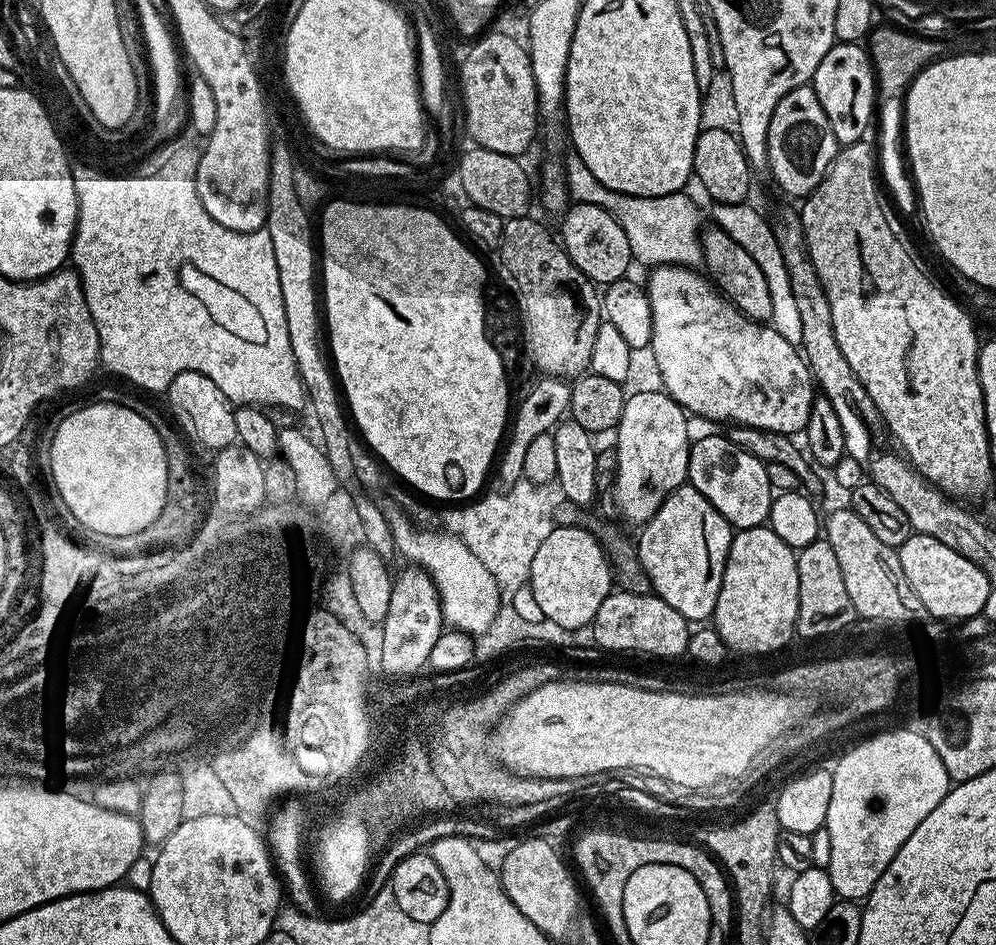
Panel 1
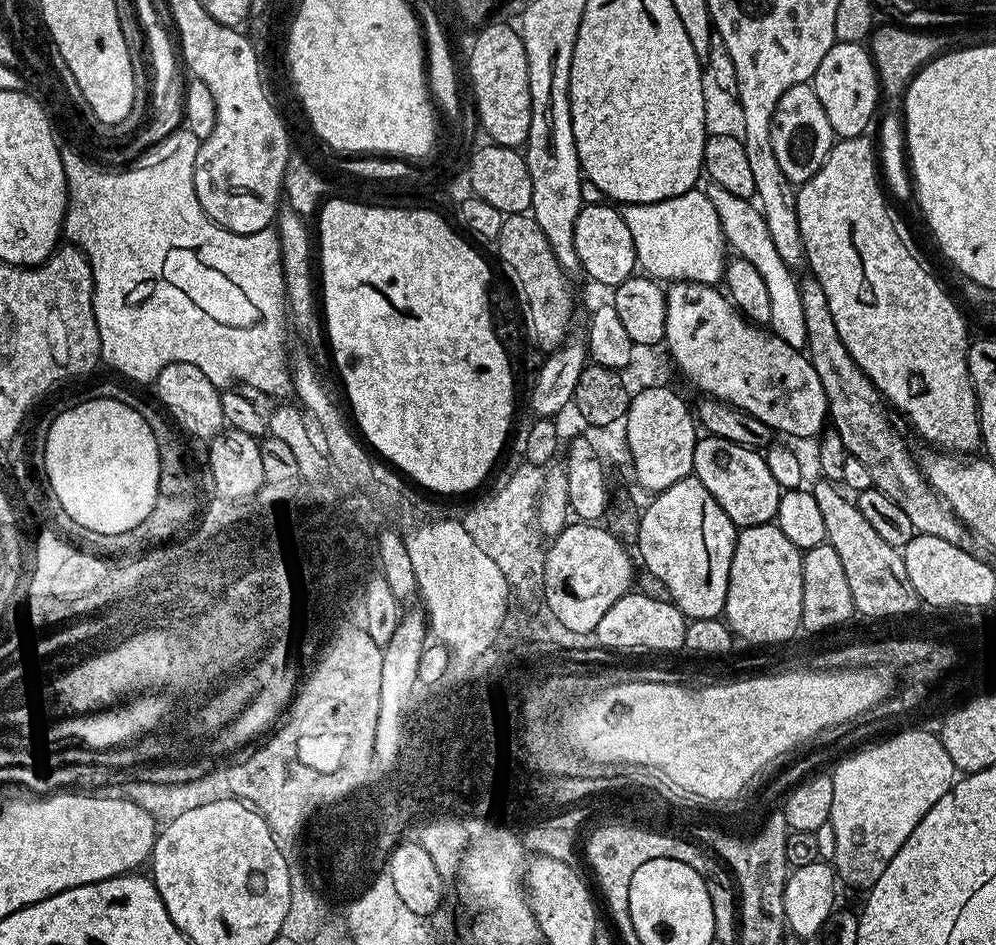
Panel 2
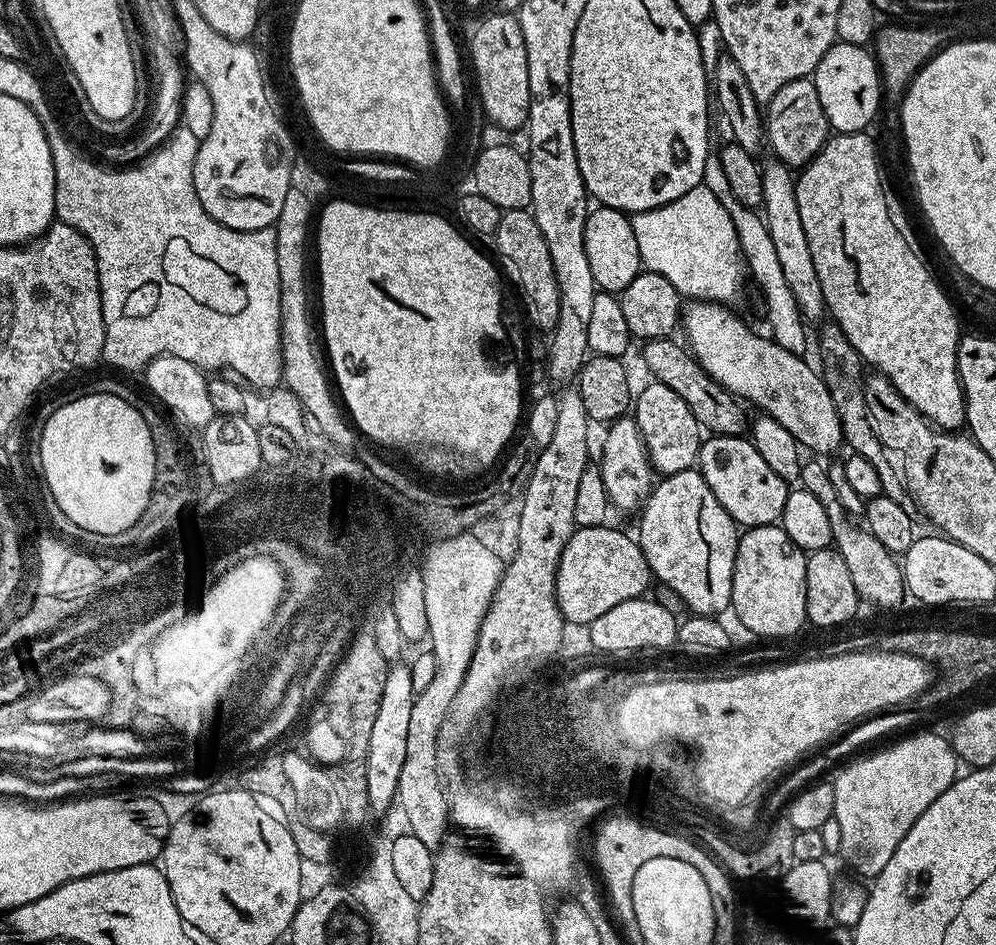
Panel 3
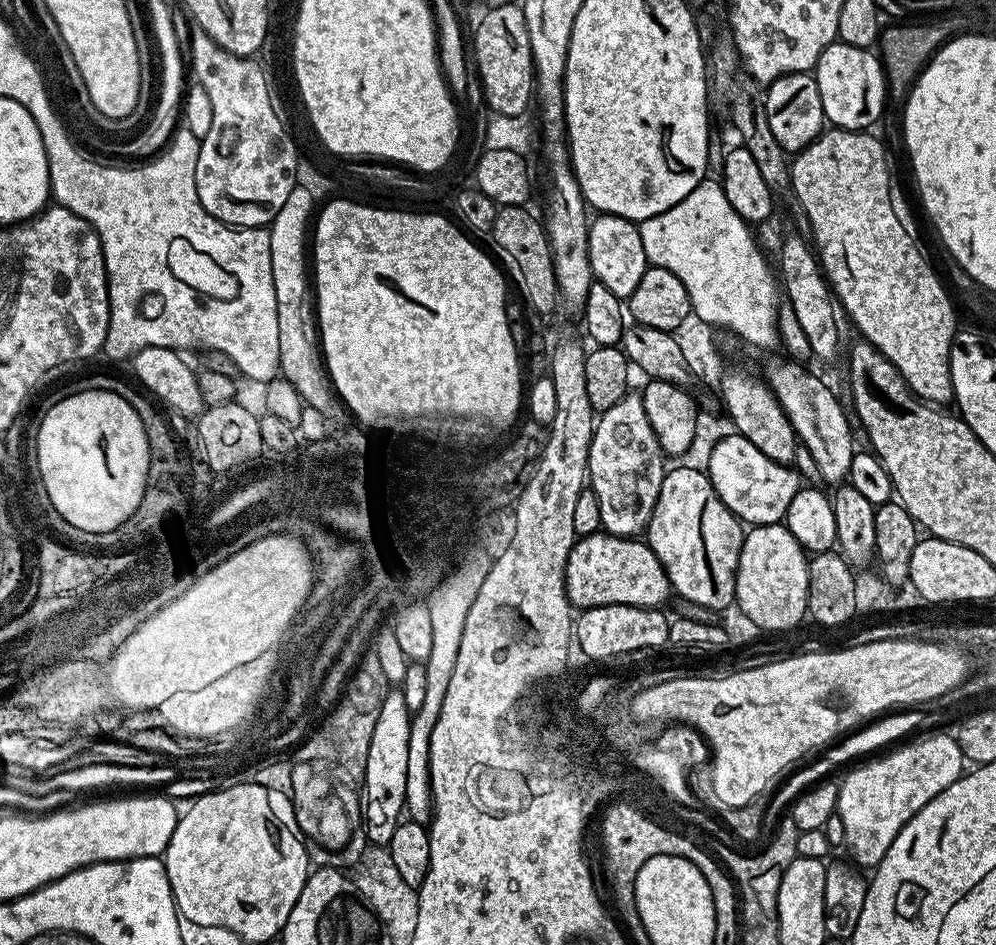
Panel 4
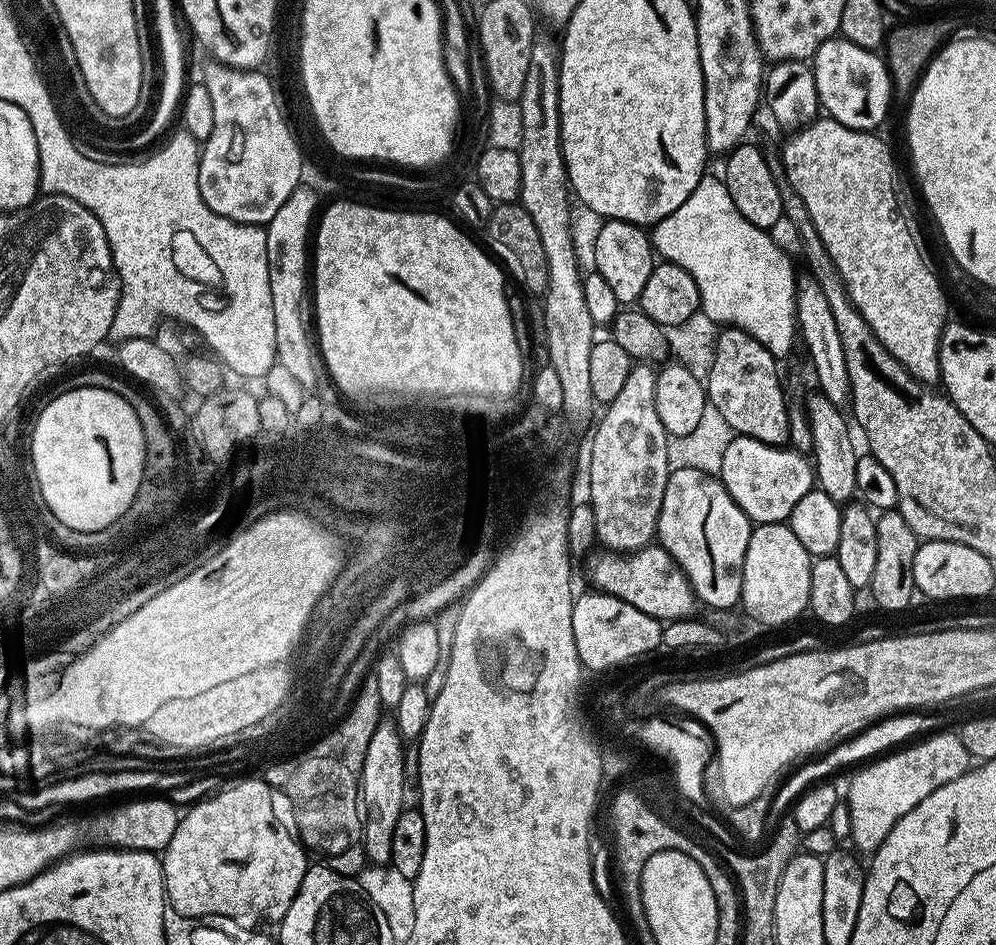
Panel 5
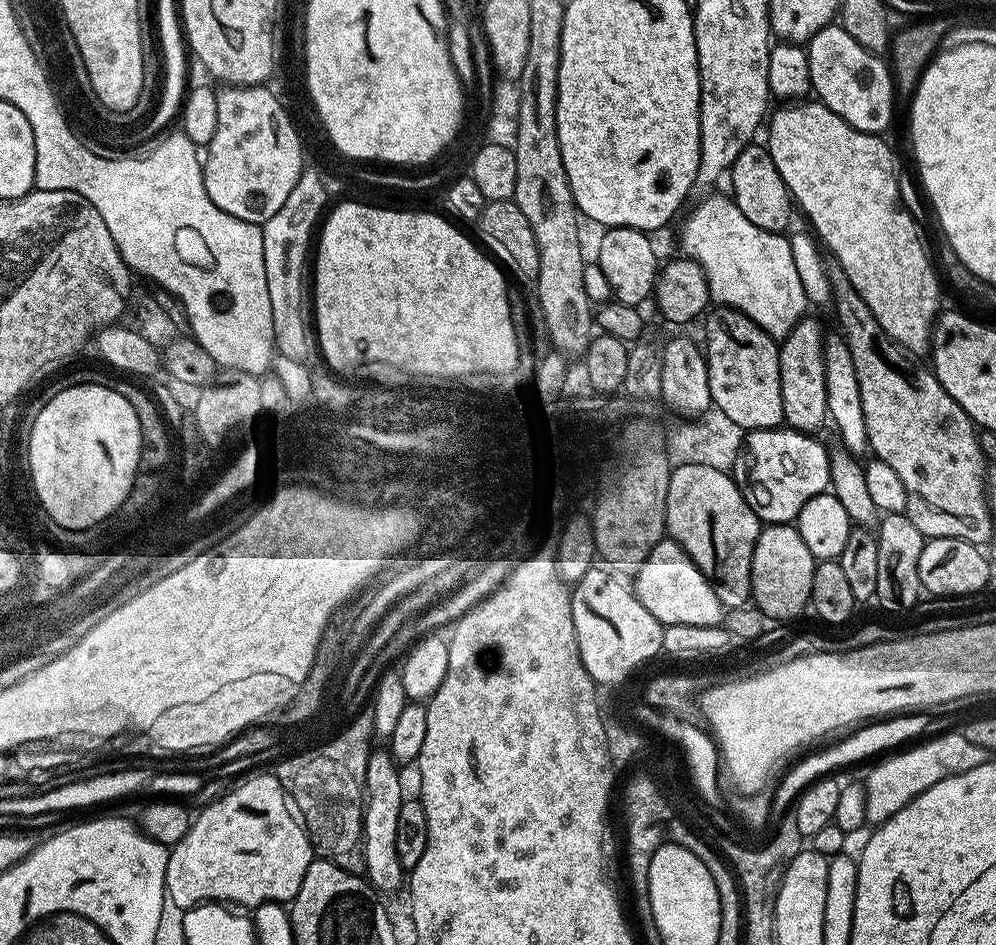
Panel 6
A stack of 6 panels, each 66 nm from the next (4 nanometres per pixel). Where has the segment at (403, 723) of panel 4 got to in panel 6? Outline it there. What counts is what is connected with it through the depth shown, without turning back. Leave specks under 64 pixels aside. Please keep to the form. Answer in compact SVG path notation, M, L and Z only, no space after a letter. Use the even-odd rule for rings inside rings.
M384 750L373 751L368 758L368 773L364 783L364 834L362 855L365 860L365 875L368 882L379 892L392 892L403 885L406 869L398 862L398 850L394 847L394 825L398 823L398 810L406 792L400 785L401 769L391 755Z

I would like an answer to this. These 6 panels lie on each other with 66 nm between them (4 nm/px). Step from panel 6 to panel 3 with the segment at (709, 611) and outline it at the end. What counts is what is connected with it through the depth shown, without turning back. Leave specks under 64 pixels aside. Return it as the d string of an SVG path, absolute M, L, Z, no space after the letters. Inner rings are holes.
M577 527L562 550L556 571L556 604L569 625L591 625L606 610L614 610L614 606L627 600L641 599L653 583L652 569L639 543L626 533L608 527Z

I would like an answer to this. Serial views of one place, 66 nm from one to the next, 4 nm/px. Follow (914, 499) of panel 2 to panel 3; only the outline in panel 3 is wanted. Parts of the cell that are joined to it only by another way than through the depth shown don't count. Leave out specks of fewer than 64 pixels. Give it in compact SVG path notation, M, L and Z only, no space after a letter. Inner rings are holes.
M834 322L827 323L819 325L821 328L818 368L823 375L824 385L830 390L834 410L840 419L844 435L843 443L849 444L855 455L866 458L866 462L870 462L870 466L874 466L874 470L878 470L878 478L882 478L882 486L884 487L883 495L894 498L894 502L898 502L898 506L902 506L902 510L915 513L917 511L916 502L912 499L912 493L908 491L902 479L901 469L894 463L889 450L884 447L878 434L874 432L874 426L870 424L866 410L866 394L864 393L866 365L861 360L858 350L854 350L854 346L850 346L850 338L846 338L846 334L842 334L842 326L838 326Z

